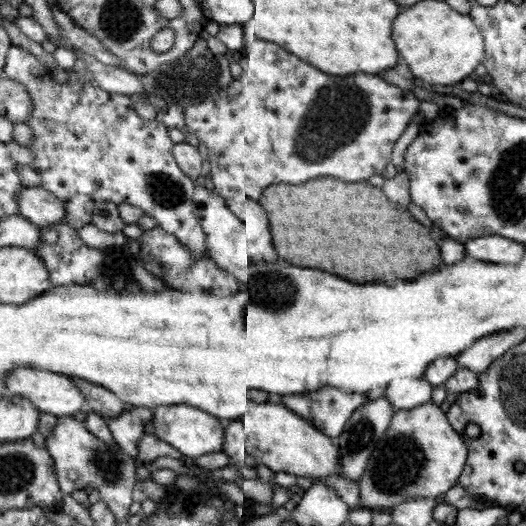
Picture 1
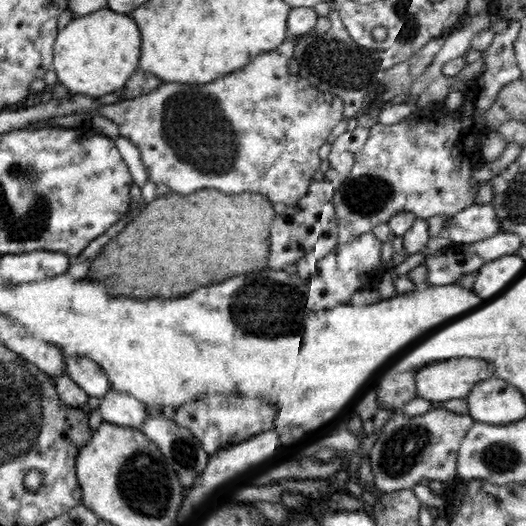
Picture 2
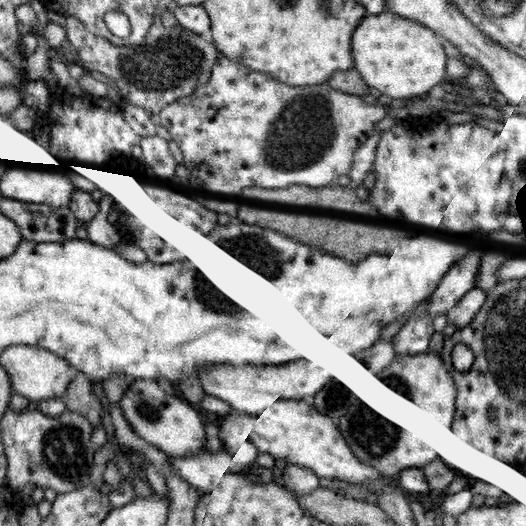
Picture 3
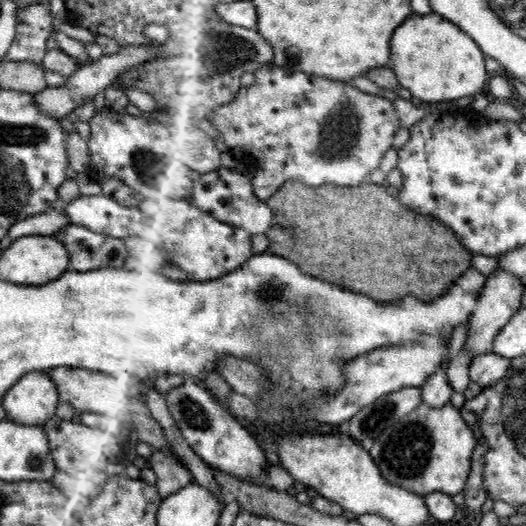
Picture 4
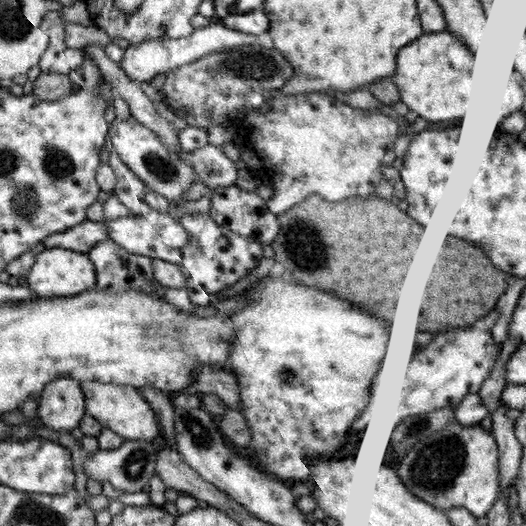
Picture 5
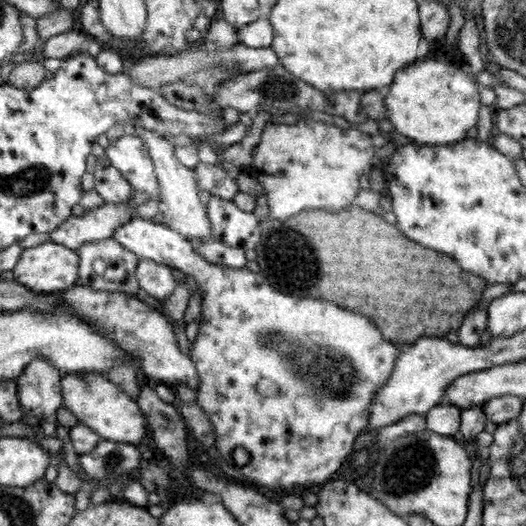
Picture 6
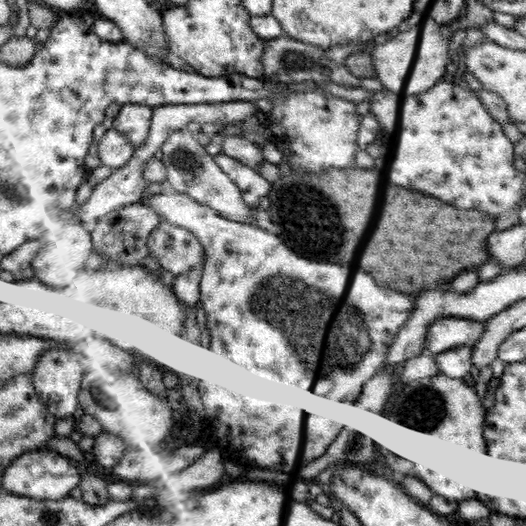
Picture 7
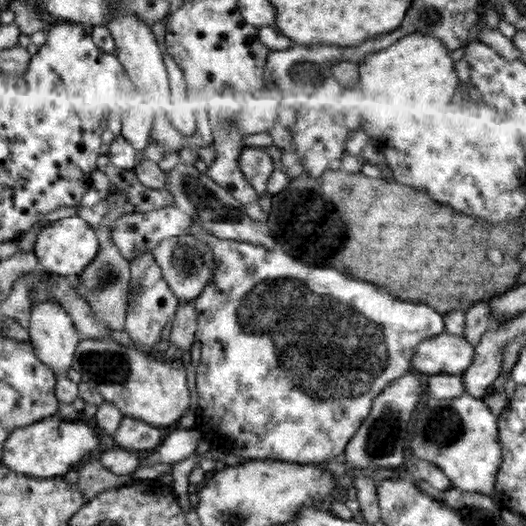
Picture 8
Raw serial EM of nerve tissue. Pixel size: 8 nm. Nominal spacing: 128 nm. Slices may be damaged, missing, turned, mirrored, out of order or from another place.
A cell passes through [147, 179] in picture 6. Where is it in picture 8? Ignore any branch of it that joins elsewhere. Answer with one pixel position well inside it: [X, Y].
[136, 124]

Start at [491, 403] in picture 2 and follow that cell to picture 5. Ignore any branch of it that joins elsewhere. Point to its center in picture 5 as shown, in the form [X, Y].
[61, 407]

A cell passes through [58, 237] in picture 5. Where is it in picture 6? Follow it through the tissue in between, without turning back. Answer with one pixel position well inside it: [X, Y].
[99, 224]

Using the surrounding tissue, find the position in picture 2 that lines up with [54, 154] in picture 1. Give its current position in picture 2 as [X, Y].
[476, 164]

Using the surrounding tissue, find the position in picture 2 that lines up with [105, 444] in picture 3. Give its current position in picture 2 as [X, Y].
[363, 443]

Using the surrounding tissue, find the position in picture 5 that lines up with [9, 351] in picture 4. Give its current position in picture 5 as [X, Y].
[31, 367]

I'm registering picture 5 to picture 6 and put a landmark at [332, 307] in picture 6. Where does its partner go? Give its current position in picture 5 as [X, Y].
[347, 291]

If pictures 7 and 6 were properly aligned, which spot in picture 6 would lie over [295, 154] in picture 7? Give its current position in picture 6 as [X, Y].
[286, 189]

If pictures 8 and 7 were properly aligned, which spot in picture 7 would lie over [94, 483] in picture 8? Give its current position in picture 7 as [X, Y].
[103, 511]

